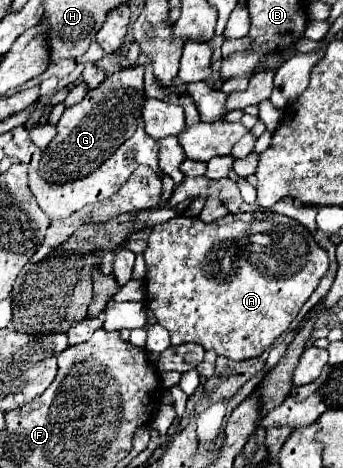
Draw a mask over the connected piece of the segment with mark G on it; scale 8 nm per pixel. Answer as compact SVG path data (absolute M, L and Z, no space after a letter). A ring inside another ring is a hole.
M124 67L106 77L96 89L88 91L80 103L68 107L56 123L56 137L40 159L38 175L50 183L82 179L96 171L128 137L132 137L140 123L142 101L146 99L142 75L142 67Z

